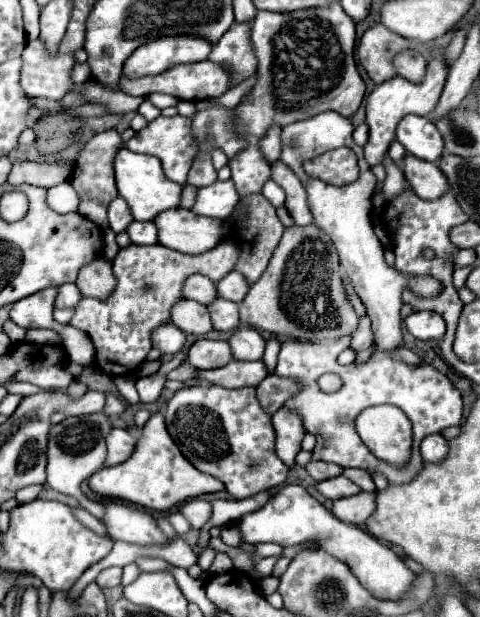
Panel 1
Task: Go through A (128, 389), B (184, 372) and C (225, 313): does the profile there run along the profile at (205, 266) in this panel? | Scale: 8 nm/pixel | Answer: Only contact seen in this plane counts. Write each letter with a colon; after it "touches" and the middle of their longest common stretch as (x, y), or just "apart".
A: touches (124, 375)
B: apart
C: apart

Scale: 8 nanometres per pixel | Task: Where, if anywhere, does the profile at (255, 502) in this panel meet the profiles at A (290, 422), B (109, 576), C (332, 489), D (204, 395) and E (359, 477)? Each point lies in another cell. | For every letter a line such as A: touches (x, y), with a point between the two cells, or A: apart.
A: apart
B: apart
C: apart
D: touches (251, 495)
E: apart

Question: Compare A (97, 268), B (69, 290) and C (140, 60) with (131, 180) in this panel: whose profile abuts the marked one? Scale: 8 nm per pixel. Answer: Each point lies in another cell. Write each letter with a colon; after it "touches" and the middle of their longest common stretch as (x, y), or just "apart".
A: apart
B: apart
C: apart

